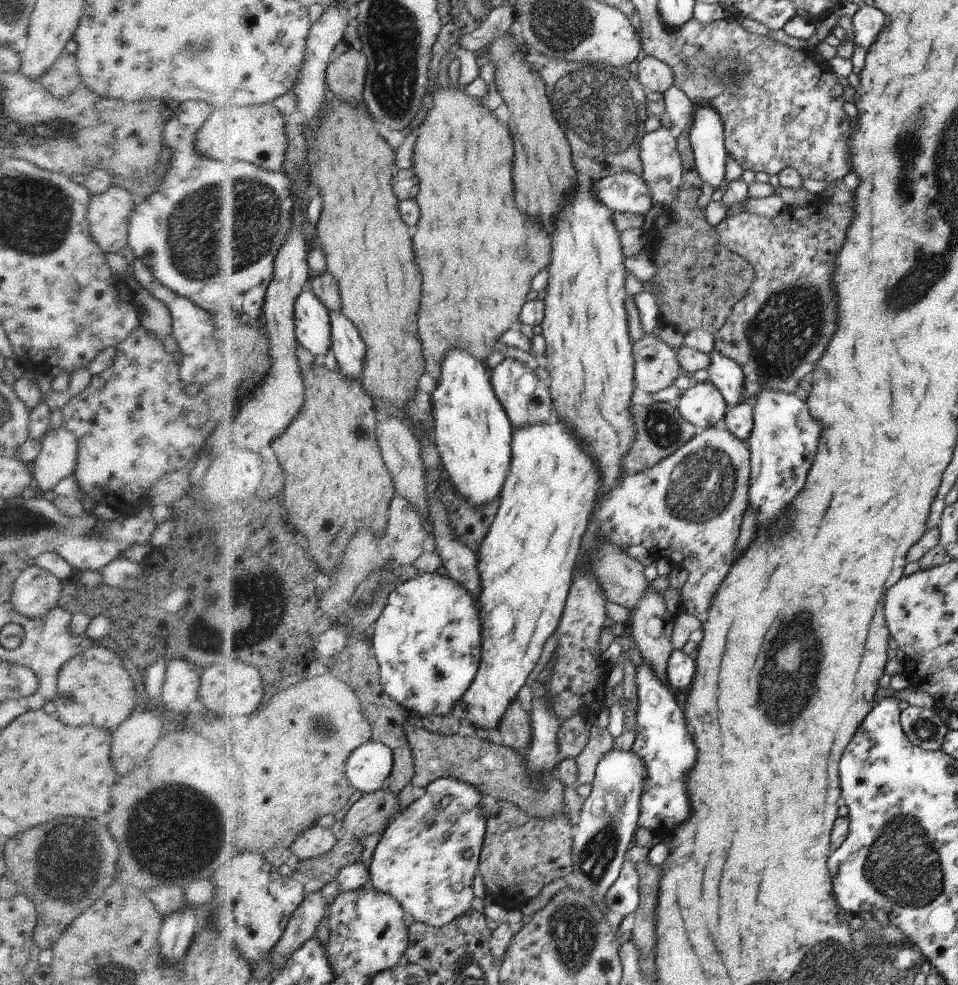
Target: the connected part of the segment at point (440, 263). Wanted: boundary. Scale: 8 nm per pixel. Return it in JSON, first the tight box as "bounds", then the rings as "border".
{"bounds":[414,79,550,379],"border":[[[447,79],[441,82],[439,91],[434,94],[434,106],[428,113],[428,124],[422,126],[422,136],[416,148],[416,172],[422,180],[422,194],[420,194],[420,204],[422,204],[422,222],[418,226],[418,234],[414,238],[414,244],[418,248],[418,264],[422,268],[424,280],[426,280],[426,296],[424,296],[424,304],[422,304],[422,320],[420,320],[420,330],[422,330],[422,340],[424,340],[424,348],[426,348],[426,360],[428,360],[428,379],[438,378],[442,376],[445,358],[450,351],[454,349],[465,349],[471,352],[476,358],[486,360],[488,355],[495,352],[496,343],[505,335],[505,332],[516,328],[519,324],[520,316],[530,292],[532,278],[542,272],[544,268],[548,268],[550,264],[550,240],[548,236],[534,226],[514,204],[514,186],[512,186],[512,158],[514,158],[514,146],[512,140],[508,136],[508,130],[504,126],[498,124],[498,120],[491,114],[491,110],[485,107],[484,102],[480,98],[471,97],[464,93],[464,85],[459,79]]]}

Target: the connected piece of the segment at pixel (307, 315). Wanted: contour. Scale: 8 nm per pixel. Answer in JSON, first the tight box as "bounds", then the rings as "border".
{"bounds":[297,287,333,360],"border":[[[307,287],[297,302],[297,337],[302,346],[320,360],[333,350],[331,310],[312,288]]]}

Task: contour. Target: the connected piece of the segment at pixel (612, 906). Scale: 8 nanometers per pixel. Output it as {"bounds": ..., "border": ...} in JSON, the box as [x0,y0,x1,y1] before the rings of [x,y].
{"bounds":[603,858,639,917],"border":[[[626,858],[619,877],[606,893],[603,905],[607,910],[618,912],[623,917],[638,908],[639,876],[632,860]]]}

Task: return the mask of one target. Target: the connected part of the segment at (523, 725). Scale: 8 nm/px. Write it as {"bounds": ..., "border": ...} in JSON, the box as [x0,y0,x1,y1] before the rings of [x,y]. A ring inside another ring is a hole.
{"bounds":[499,700,532,751],"border":[[[513,700],[499,722],[503,745],[515,751],[528,748],[532,736],[531,718],[522,710],[519,700]]]}

